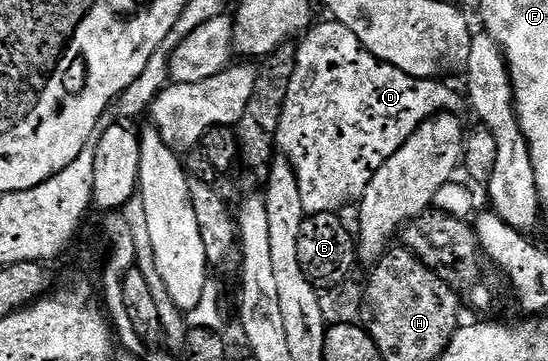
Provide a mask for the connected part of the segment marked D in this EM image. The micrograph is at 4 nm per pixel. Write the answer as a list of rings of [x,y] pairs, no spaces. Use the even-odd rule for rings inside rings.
[[[335,21],[327,22],[317,22],[299,40],[296,49],[294,73],[290,77],[290,89],[284,98],[284,108],[278,125],[278,133],[276,134],[276,147],[279,154],[287,159],[288,164],[292,166],[294,173],[298,177],[298,194],[302,197],[302,209],[305,216],[326,213],[327,211],[339,212],[340,207],[346,206],[347,203],[355,204],[360,196],[364,194],[366,185],[370,185],[374,173],[378,173],[378,169],[382,169],[384,162],[390,157],[394,157],[394,153],[398,153],[398,149],[402,149],[405,141],[416,132],[425,119],[447,112],[451,108],[448,106],[452,103],[452,91],[444,84],[447,82],[441,81],[439,78],[419,79],[418,77],[410,77],[406,73],[402,73],[402,69],[398,69],[389,63],[383,63],[378,57],[374,57],[369,53],[362,45],[362,41],[358,41],[358,37],[354,37],[354,33],[350,33],[350,29],[346,29],[346,25]]]

